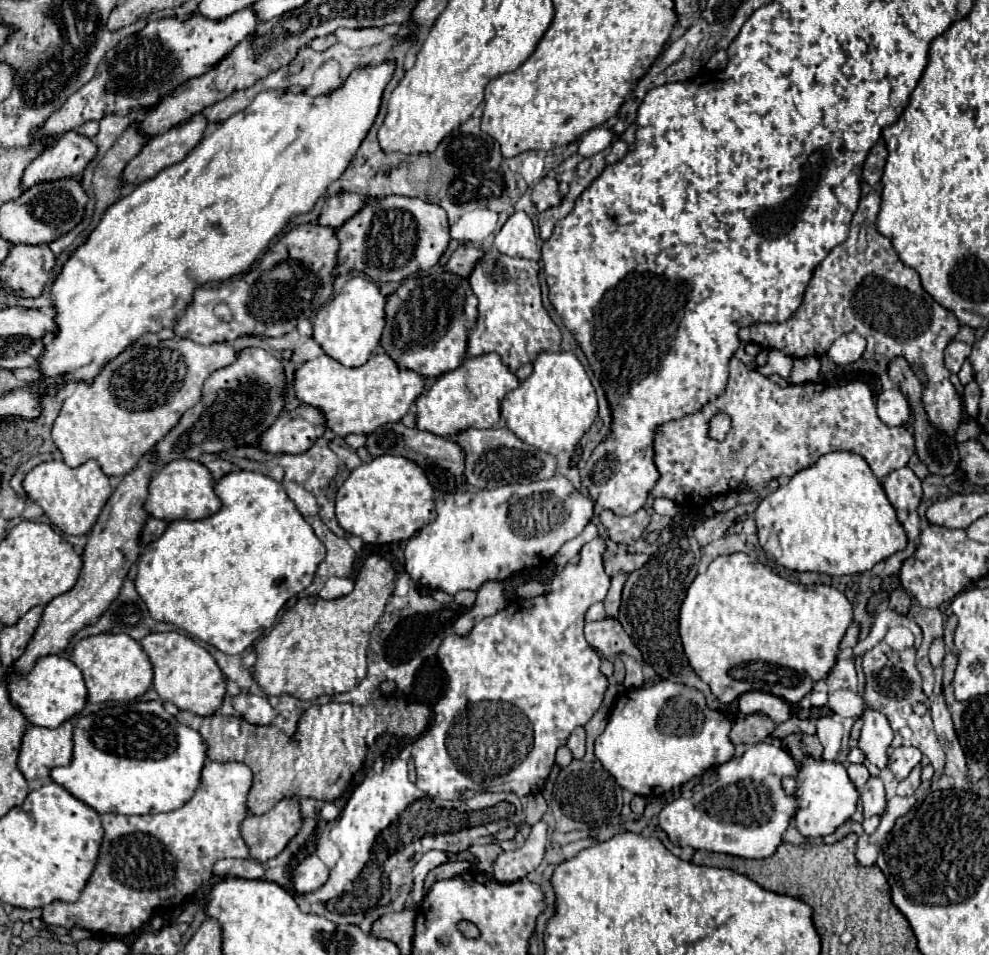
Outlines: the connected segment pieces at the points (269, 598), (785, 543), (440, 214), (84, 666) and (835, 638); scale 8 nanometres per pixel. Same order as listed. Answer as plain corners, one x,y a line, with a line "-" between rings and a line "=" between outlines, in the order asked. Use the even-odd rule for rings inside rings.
239,470
239,472
231,472
227,476
223,476
215,490
219,490
219,498
223,502
221,510
213,516
207,516
203,520
175,520
167,526
167,530
163,532
163,536
151,544
147,544
147,548
143,550
141,558
139,558
139,564
137,564
137,578
135,578
135,588
139,592
139,596
143,598
143,602
147,604
149,608
149,614
151,618
159,620
159,622
171,622
179,628
183,628
185,632
189,632
191,636
219,648
221,652
225,654
241,654
247,646
251,646
255,642
255,638
259,638
263,632
267,632
275,620
277,620
277,612
285,606
285,602
299,594
301,590
305,590
313,576
315,576
315,570
317,566
321,564
321,560
325,558
325,546
323,542
315,536
315,532
311,530
311,526
305,522
305,518
299,514
299,510
295,508
295,504
289,500
285,488
275,482
273,478
261,474
261,472
247,472
247,470
=
845,450
823,454
813,466
801,470
789,478
789,482
781,484
775,492
765,496
755,510
755,520
761,546
767,548
769,536
775,534
781,548
781,556
775,562
787,570
797,572
823,572
831,576
857,574
871,570
877,562
887,560
891,554
907,546
907,536
895,516
895,508
887,500
887,494
871,472
867,460
=
409,196
369,200
365,208
337,230
337,238
341,242
337,272
347,274
351,270
361,270
373,282
401,282
415,272
429,270
451,242
445,210
437,204
=
97,634
83,638
73,648
73,664
83,672
89,702
135,700
153,684
153,666
137,640
127,634
=
735,552
735,554
723,554
719,558
715,558
707,572
703,574
697,574
695,580
691,582
689,590
687,590
687,596
683,600
683,606
681,606
681,612
679,612
679,636
681,636
681,642
683,642
683,652
687,654
687,660
689,660
689,666
695,670
695,674
707,682
711,686
711,692
721,700
723,708
725,710
735,698
739,698
741,694
749,692
749,690
763,690
763,692
773,692
775,696
791,702
791,704
797,704
801,698
805,698
807,694
811,694
813,690
813,684
827,678
827,674
833,670
835,662
837,662
837,652
839,652
839,644
845,636
845,630
849,628
849,624
853,622
853,608
849,604
849,600
845,598
843,592
839,592
837,588
833,586
807,586
803,588
801,584
793,584
785,578
781,578
779,574
775,574
773,570
761,564
757,558
751,558
749,554
745,552

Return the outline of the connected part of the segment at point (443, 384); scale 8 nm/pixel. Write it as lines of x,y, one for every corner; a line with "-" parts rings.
489,352
481,356
467,356
465,362
445,372
437,382
419,396
417,400
417,428
433,432
437,436
453,436
467,428
499,428
501,422
501,400
509,390
519,386
519,378
503,364
499,354

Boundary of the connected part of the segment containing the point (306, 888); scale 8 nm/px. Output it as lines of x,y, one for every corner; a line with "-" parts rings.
309,856
293,870
293,888
297,894
309,894
319,890
327,878
329,868
317,856

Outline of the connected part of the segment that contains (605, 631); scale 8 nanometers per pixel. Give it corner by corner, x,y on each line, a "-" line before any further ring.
605,618
599,622
587,622
585,640
603,656
617,656
619,652
625,652
633,656
639,664
643,664
643,656
639,654
639,648
631,640
631,636
623,630
623,626
619,626
619,620

